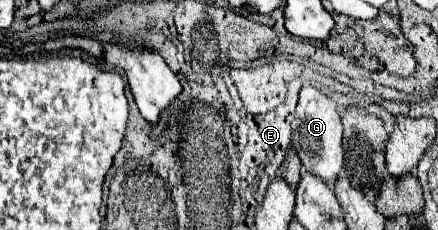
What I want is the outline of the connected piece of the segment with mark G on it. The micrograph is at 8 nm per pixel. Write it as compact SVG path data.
M305 85L299 91L297 113L293 119L293 147L301 159L303 171L311 171L311 175L319 175L327 185L333 185L343 171L343 145L341 145L341 117L337 113L337 105L323 95L313 85Z

